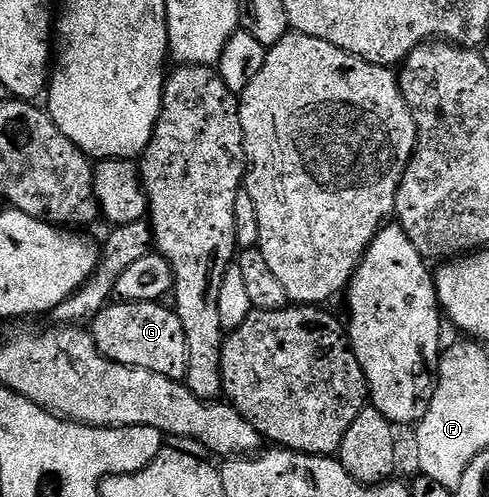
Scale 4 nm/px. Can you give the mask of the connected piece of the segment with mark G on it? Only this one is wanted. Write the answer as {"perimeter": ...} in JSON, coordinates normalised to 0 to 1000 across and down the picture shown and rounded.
{"perimeter":[[[227,608],[188,644],[188,672],[200,708],[215,722],[233,730],[303,742],[311,751],[327,751],[346,763],[378,765],[384,742],[384,686],[376,686],[376,654],[368,654],[368,638],[346,616],[319,610],[254,610]]]}

